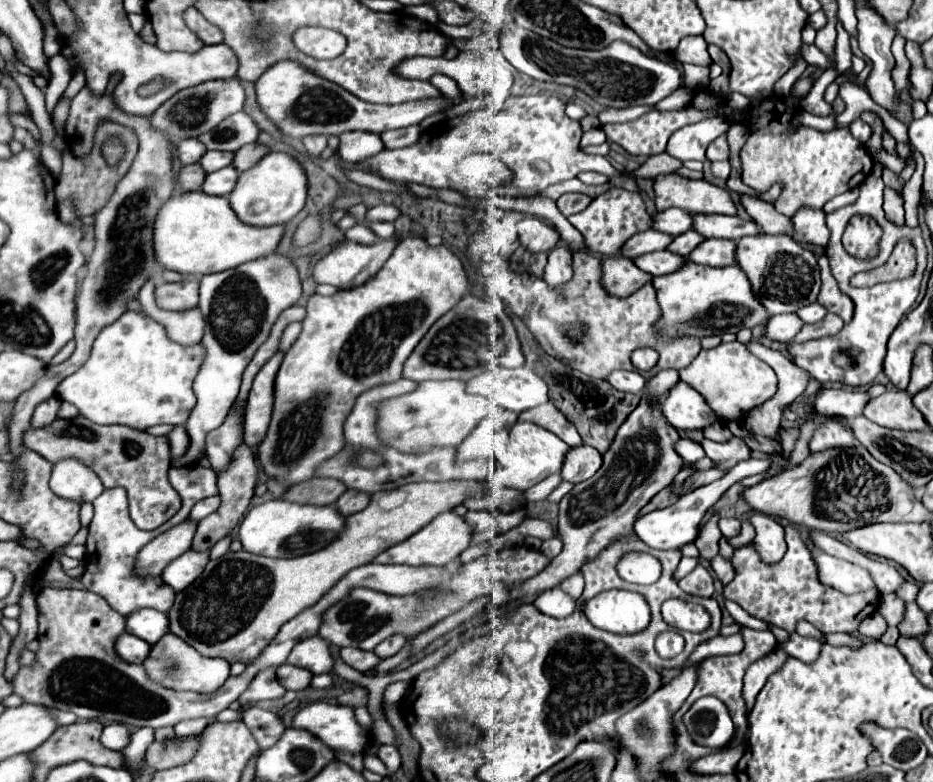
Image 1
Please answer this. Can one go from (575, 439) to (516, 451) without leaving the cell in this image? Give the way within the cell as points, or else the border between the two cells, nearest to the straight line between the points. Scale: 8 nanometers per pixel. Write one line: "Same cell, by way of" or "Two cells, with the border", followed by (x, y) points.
Two cells, with the border (518, 421), (534, 422), (537, 426), (541, 426), (541, 428), (556, 434), (570, 447)

